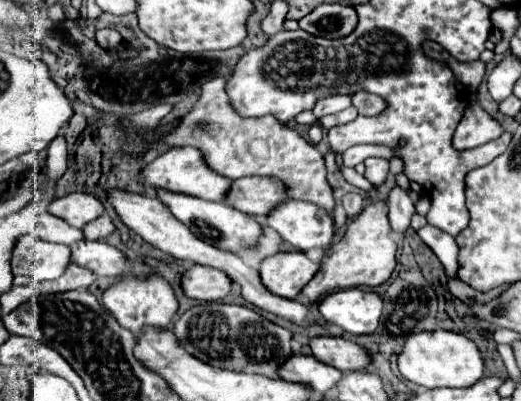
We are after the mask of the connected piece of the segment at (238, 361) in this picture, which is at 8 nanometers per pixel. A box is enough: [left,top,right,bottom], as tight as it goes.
[173,305,291,379]

